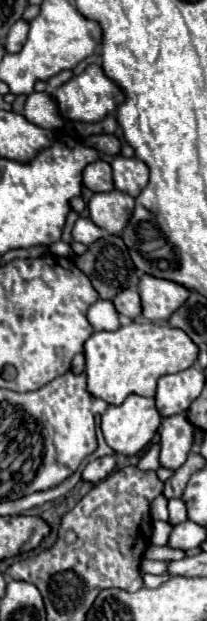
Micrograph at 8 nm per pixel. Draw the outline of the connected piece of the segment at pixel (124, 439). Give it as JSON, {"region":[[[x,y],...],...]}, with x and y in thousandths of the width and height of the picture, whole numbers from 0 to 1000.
{"region":[[[628,634],[580,654],[522,654],[493,670],[493,696],[551,728],[647,734],[744,705],[773,676],[744,641]]]}

